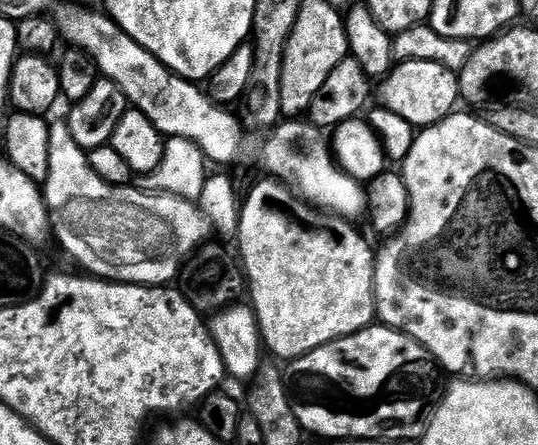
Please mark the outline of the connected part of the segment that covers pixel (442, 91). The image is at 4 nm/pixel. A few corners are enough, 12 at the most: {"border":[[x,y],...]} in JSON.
{"border":[[399,62],[381,102],[416,128],[458,109],[458,75],[438,62]]}

